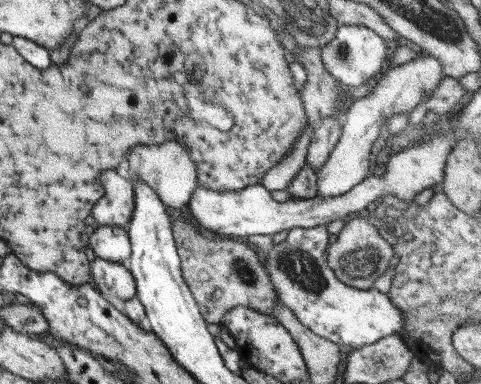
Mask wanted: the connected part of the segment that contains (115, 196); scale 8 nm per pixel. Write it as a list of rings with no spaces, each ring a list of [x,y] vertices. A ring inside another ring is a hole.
[[[106,169],[100,175],[105,195],[93,206],[91,217],[100,225],[127,229],[135,209],[134,187],[130,180]]]

